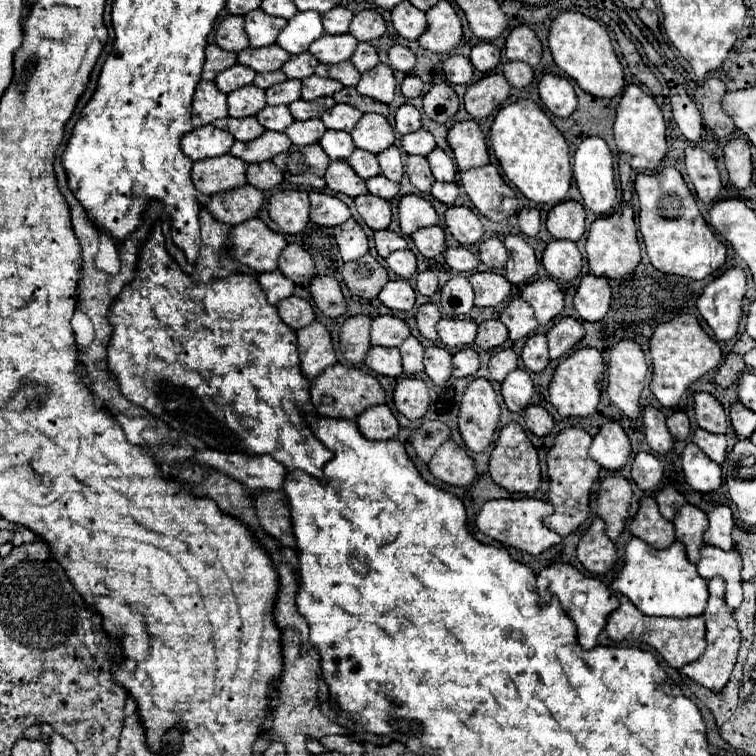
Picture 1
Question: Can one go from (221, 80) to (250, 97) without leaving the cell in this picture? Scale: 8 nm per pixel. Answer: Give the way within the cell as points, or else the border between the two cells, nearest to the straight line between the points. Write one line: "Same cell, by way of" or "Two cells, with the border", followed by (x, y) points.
Two cells, with the border (227, 95), (230, 95), (232, 92), (234, 92), (234, 90), (238, 90), (238, 88), (243, 88), (244, 86), (249, 86), (250, 84), (253, 84)

